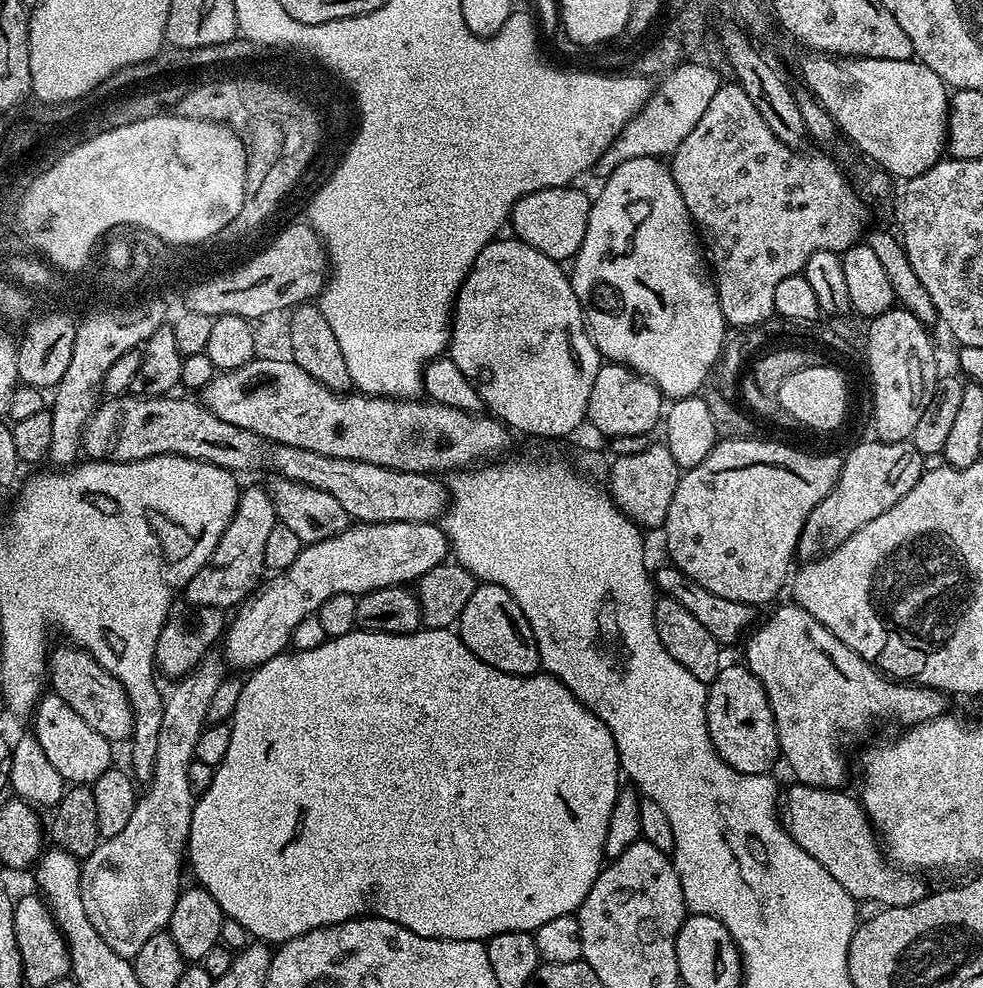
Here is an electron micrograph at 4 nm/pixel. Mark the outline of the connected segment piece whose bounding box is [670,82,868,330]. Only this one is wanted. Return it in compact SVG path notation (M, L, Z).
M724 82L714 94L714 98L710 98L710 106L706 106L706 114L702 114L702 118L698 118L698 126L694 126L694 130L690 130L690 134L686 134L686 138L682 138L682 142L670 157L672 177L678 186L678 194L682 194L682 202L686 202L686 210L692 216L692 222L695 224L699 239L706 249L706 256L710 261L711 271L714 273L714 283L718 302L722 306L724 323L731 327L733 324L733 329L756 330L761 327L759 324L766 323L770 318L773 319L774 286L778 286L778 282L782 282L782 278L790 278L803 273L810 254L818 254L818 250L830 250L843 254L847 248L852 247L865 235L866 225L864 226L864 223L868 220L868 212L864 209L863 204L865 201L859 195L856 197L852 193L852 188L848 185L843 170L828 157L831 155L803 156L803 154L803 151L784 145L774 136L774 131L770 130L770 127L763 120L762 114L755 108L754 102L746 96L746 92L737 83Z

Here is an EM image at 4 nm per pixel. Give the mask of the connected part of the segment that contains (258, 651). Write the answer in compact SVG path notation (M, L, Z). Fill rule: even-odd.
M363 522L353 523L345 532L339 532L334 538L326 538L317 544L309 544L301 547L298 558L294 558L294 562L288 568L287 572L281 572L271 577L272 581L268 585L265 583L247 602L239 605L236 617L231 617L230 623L226 628L226 637L223 639L222 648L224 644L224 652L222 656L229 665L232 664L236 668L248 668L247 670L255 670L260 665L270 662L270 658L279 656L281 652L285 651L292 643L292 635L294 634L294 626L298 626L298 622L302 622L302 618L307 616L315 616L320 611L322 602L326 602L326 598L334 598L334 594L350 594L357 598L366 595L368 592L374 590L382 590L383 588L394 588L397 586L408 586L420 579L422 574L426 574L426 570L434 570L434 566L445 563L450 556L450 541L443 527L439 523L429 522L423 524L422 522L382 522L381 524L365 524Z

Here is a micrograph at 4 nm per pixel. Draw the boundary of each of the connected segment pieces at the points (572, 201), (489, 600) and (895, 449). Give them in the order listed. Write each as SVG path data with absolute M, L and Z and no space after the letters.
M576 186L566 188L543 188L534 194L526 194L512 208L510 217L510 228L514 231L515 239L520 240L526 246L546 254L546 258L557 262L568 262L576 257L578 250L582 246L582 238L586 238L586 226L590 218L592 200L584 192L579 192Z
M477 583L474 594L470 594L470 602L466 602L466 610L460 615L458 635L475 656L482 658L482 662L506 674L535 676L541 671L534 630L530 630L530 622L518 602L514 602L502 586Z
M871 439L849 450L848 457L843 457L840 473L830 494L826 494L826 498L822 498L822 502L810 510L810 518L806 518L802 526L796 547L796 556L801 561L817 559L844 544L846 538L862 530L866 522L874 522L878 514L886 514L886 510L902 499L924 475L925 457L913 446L911 439L898 442Z

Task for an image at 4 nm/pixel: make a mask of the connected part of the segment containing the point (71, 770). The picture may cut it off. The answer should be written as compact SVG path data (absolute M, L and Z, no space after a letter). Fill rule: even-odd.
M54 694L41 695L31 720L31 735L35 736L38 746L42 746L50 766L54 766L54 770L58 770L58 774L62 774L62 778L69 785L91 786L98 778L102 778L102 774L106 774L106 770L114 767L114 744L98 734L88 723L82 722L82 717L76 711L70 710L70 706L62 702L62 698Z

